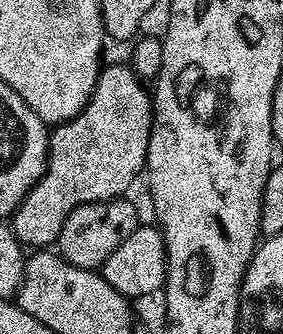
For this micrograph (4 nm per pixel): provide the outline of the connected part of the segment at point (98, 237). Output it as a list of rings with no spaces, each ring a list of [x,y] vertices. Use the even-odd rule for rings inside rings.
[[[118,197],[107,201],[95,201],[94,203],[84,203],[75,209],[65,221],[63,229],[59,233],[55,247],[67,262],[76,267],[82,267],[88,271],[100,268],[102,263],[131,237],[131,233],[139,226],[137,219],[137,207],[133,203],[128,203],[128,198]]]

